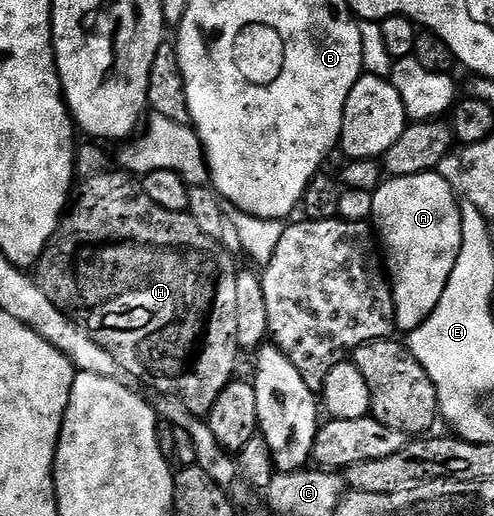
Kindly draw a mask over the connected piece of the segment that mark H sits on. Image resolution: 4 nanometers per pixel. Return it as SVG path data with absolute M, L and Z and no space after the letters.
M126 171L112 172L92 174L91 177L83 177L77 182L68 208L58 222L58 229L46 244L42 256L38 258L38 286L40 291L44 291L44 295L48 295L48 299L52 299L52 303L56 303L56 307L65 317L84 329L92 340L104 351L108 351L108 355L112 355L112 359L116 359L123 374L127 373L128 376L143 381L148 388L155 389L162 397L178 398L193 417L205 418L212 411L216 399L220 399L220 391L224 391L224 387L228 387L228 383L236 377L234 368L238 365L238 357L240 358L236 339L236 279L240 272L239 266L234 266L235 258L223 249L221 241L213 241L208 235L204 235L204 231L200 231L200 227L196 227L189 213L164 211L164 207L152 203L152 199L144 195L141 180L137 176Z

